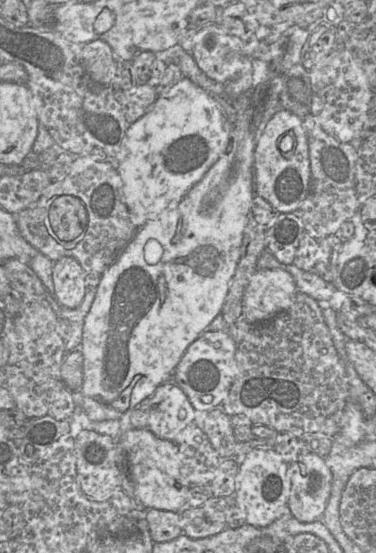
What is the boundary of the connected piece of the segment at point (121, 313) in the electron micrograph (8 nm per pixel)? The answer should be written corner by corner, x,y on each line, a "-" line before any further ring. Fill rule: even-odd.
270,66
270,75
263,82
254,87
249,93
249,106
241,116
237,116
235,126
228,135
228,144
219,159
212,165
205,176
194,185
177,204
171,205
156,218
148,220
141,228
139,228
134,238
127,245
119,258
104,274
102,274
100,283
97,286
94,301
85,317
83,337
80,344
80,350
83,355
83,383
79,391
82,394
82,408
90,420
103,421
118,419
121,422
121,433
124,430
131,428
129,423
129,415
131,411
140,401
151,397
155,389
162,384
167,377
174,373
177,364
188,346
196,340
201,333
206,331
206,327
221,313
225,298
229,291
231,279
240,259
243,233
248,217
251,214
252,200
255,195
255,148
267,123
279,110
282,109
280,106
280,93
284,88
287,79
288,74
277,72
272,66

